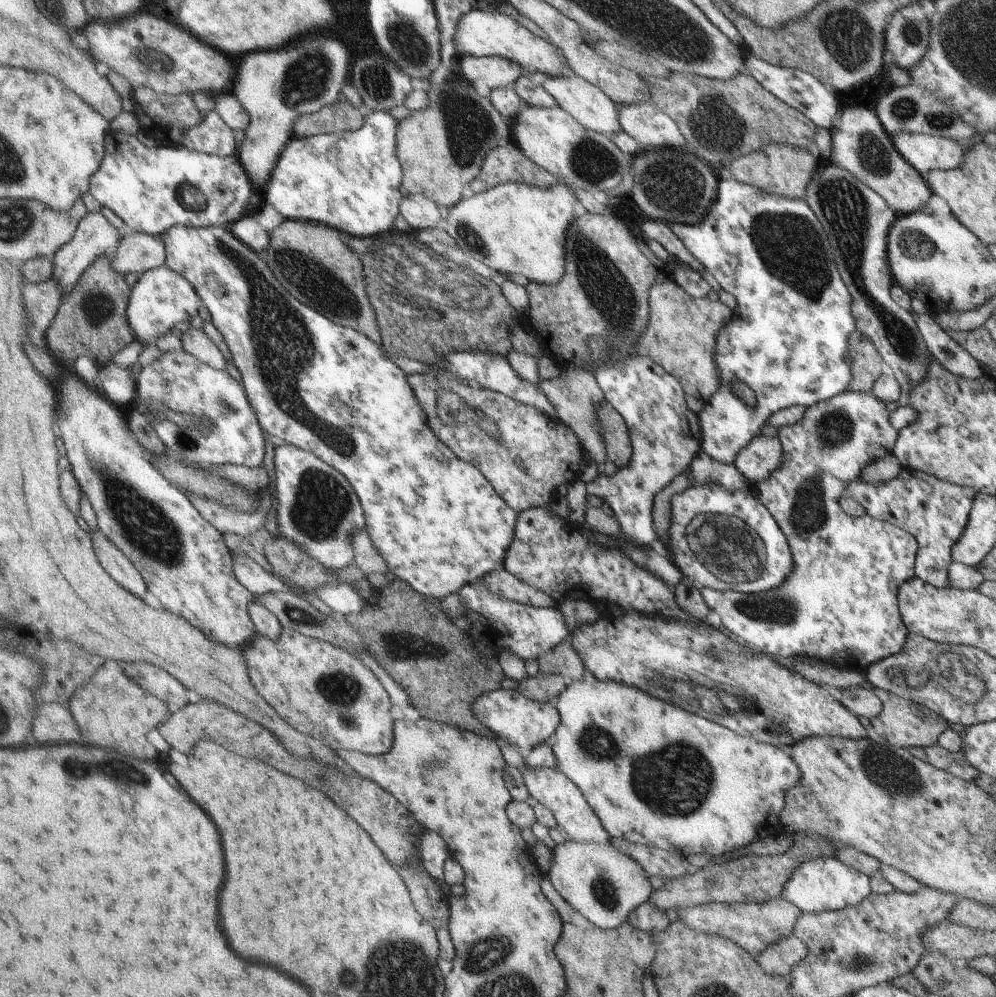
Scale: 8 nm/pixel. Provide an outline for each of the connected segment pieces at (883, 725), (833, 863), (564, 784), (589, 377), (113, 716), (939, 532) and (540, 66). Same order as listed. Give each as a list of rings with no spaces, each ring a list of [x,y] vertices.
[[[878,687],[873,691],[882,701],[883,707],[875,717],[870,719],[871,731],[883,736],[894,746],[908,750],[928,748],[938,744],[940,734],[949,728],[947,719],[928,707],[900,698],[899,695]]]
[[[834,856],[814,857],[804,861],[796,870],[792,871],[792,876],[787,880],[787,884],[783,886],[784,894],[780,897],[793,903],[803,913],[820,914],[824,911],[839,911],[858,904],[864,900],[870,893],[870,879],[863,872],[855,868],[845,865]]]
[[[526,766],[523,773],[525,785],[527,786],[529,796],[535,802],[543,804],[549,808],[555,816],[558,828],[563,828],[563,834],[579,843],[595,842],[598,844],[610,843],[612,836],[603,826],[599,818],[583,794],[583,791],[572,782],[568,775],[565,775],[558,768],[550,767],[531,767]]]
[[[574,369],[565,376],[560,374],[554,380],[540,380],[538,385],[546,399],[550,401],[550,405],[557,412],[557,416],[576,434],[579,434],[587,452],[596,463],[603,467],[607,459],[607,448],[603,439],[603,430],[597,419],[597,409],[599,405],[605,402],[605,394],[598,386],[595,376],[586,370],[584,370],[584,373],[578,373],[578,370]]]
[[[112,660],[90,683],[79,690],[69,707],[79,723],[80,730],[84,730],[86,742],[102,748],[120,750],[126,754],[136,754],[146,760],[159,758],[159,752],[148,740],[148,734],[152,730],[160,730],[173,715],[166,701],[138,685],[124,669],[115,666]]]
[[[902,468],[898,477],[879,487],[869,485],[859,478],[847,487],[845,495],[855,498],[871,517],[892,523],[914,535],[919,543],[918,556],[915,557],[915,576],[935,587],[950,587],[947,568],[952,562],[951,550],[970,523],[970,512],[978,496],[975,489],[952,484],[922,470],[914,472]]]
[[[470,9],[460,17],[455,34],[455,47],[458,57],[472,55],[475,57],[502,57],[520,64],[521,74],[538,80],[546,77],[570,76],[565,54],[555,43],[549,43],[544,37],[537,36],[512,19],[509,15],[498,11],[479,11]]]

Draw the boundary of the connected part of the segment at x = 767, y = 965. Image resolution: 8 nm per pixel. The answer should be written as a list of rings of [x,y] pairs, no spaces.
[[[792,934],[771,944],[756,960],[767,973],[782,975],[789,980],[791,970],[802,962],[809,952],[807,945]]]

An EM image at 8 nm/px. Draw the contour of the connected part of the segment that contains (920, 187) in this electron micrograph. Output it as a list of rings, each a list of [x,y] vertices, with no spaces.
[[[842,105],[838,114],[835,128],[830,130],[832,140],[832,164],[849,170],[860,182],[868,185],[877,192],[886,204],[898,215],[909,215],[921,212],[934,193],[926,177],[921,175],[901,155],[892,141],[891,136],[884,130],[880,119],[872,110],[862,106]]]

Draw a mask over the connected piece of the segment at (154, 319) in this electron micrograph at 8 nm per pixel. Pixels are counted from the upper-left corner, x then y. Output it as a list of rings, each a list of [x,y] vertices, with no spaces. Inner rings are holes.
[[[167,264],[151,269],[138,280],[131,294],[128,314],[135,337],[144,346],[138,358],[143,367],[160,360],[165,355],[156,342],[162,336],[172,333],[172,330],[176,329],[175,324],[182,324],[196,318],[203,303],[202,295],[196,287],[184,275],[172,270],[172,267]]]

